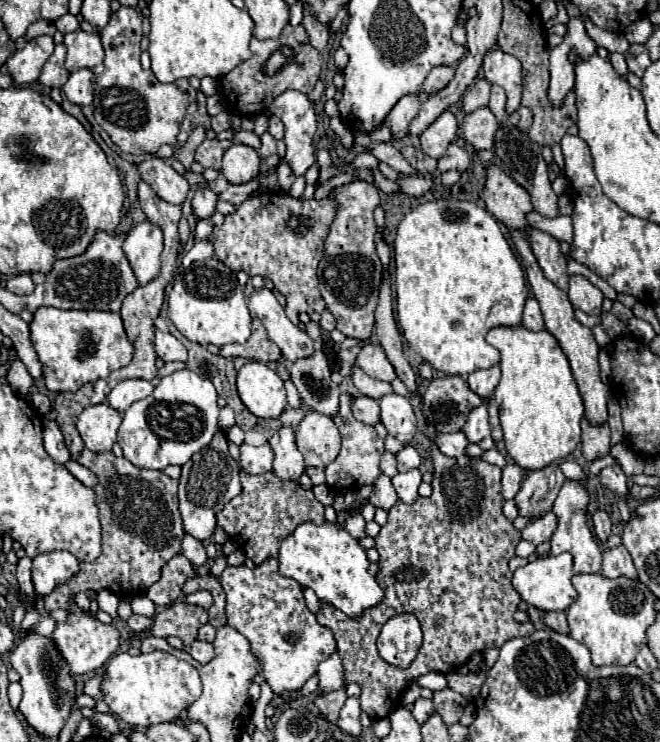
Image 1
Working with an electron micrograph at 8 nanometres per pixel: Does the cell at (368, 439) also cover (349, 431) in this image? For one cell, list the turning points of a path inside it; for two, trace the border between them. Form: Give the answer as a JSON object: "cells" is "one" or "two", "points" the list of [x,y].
{"cells":"one","points":[[359,436]]}

